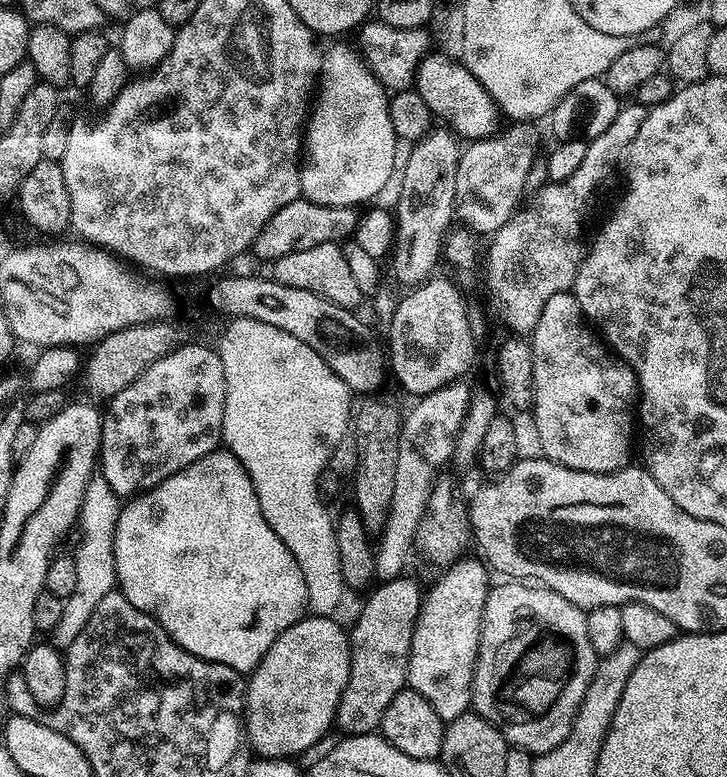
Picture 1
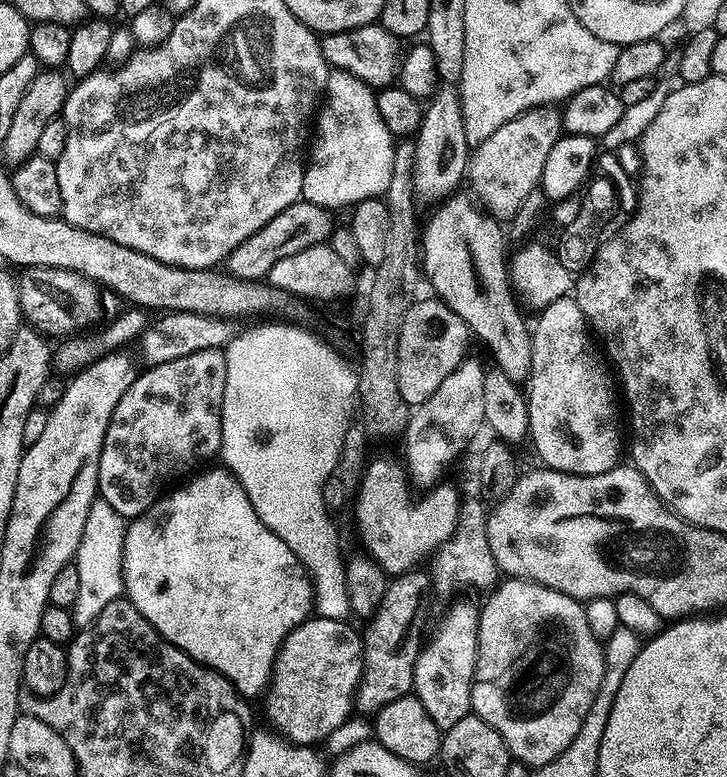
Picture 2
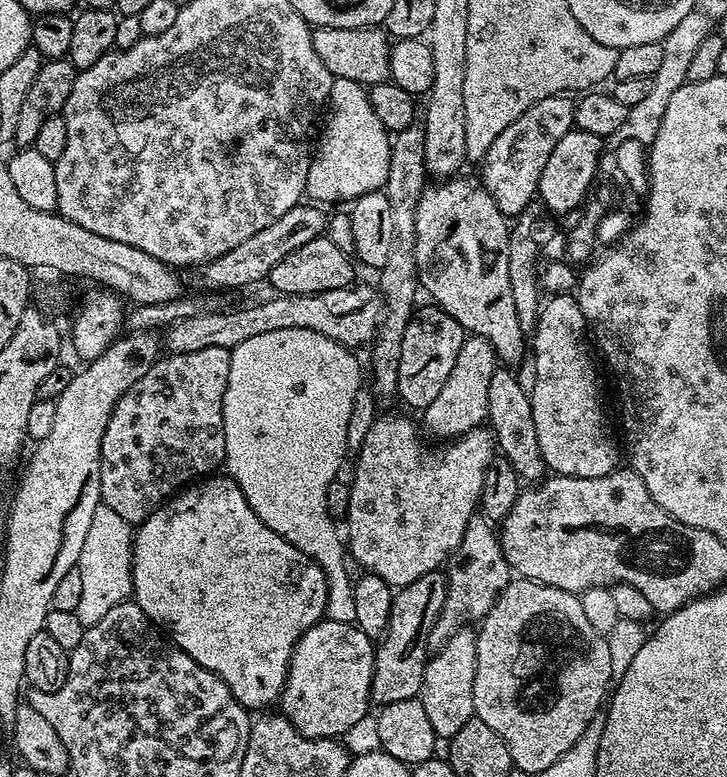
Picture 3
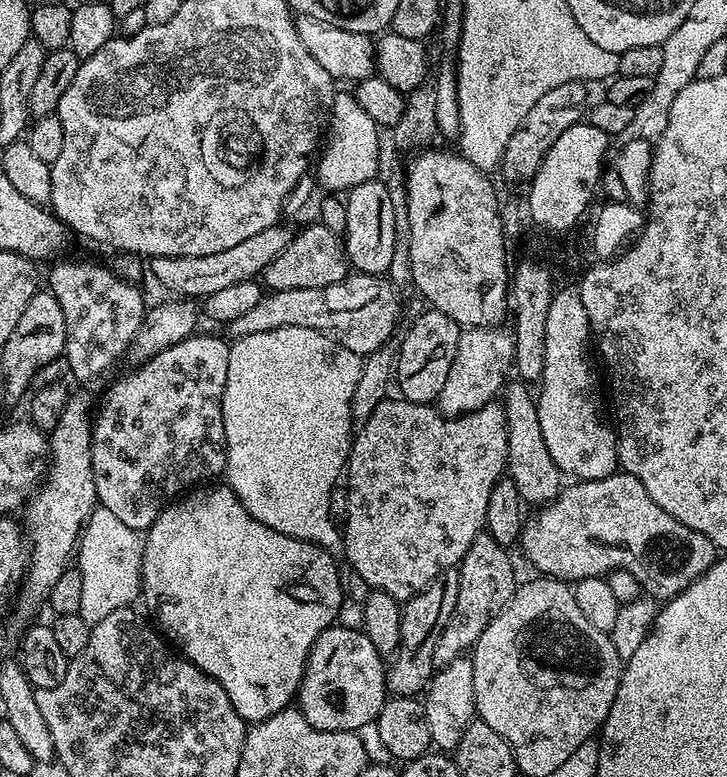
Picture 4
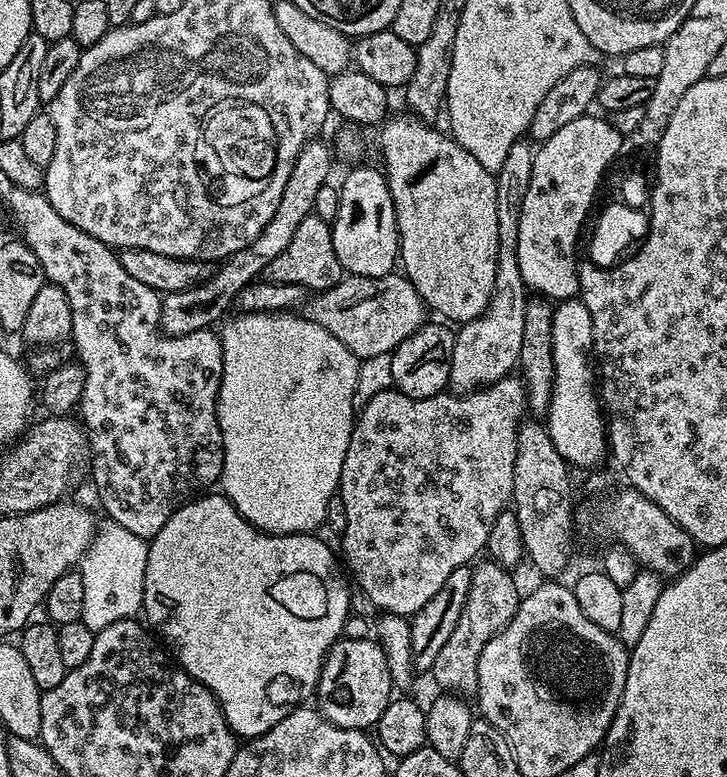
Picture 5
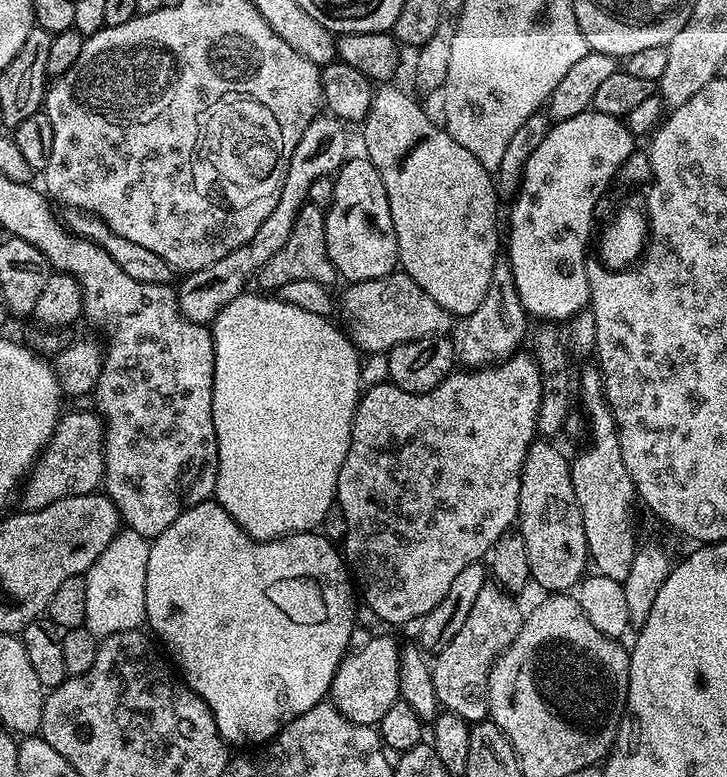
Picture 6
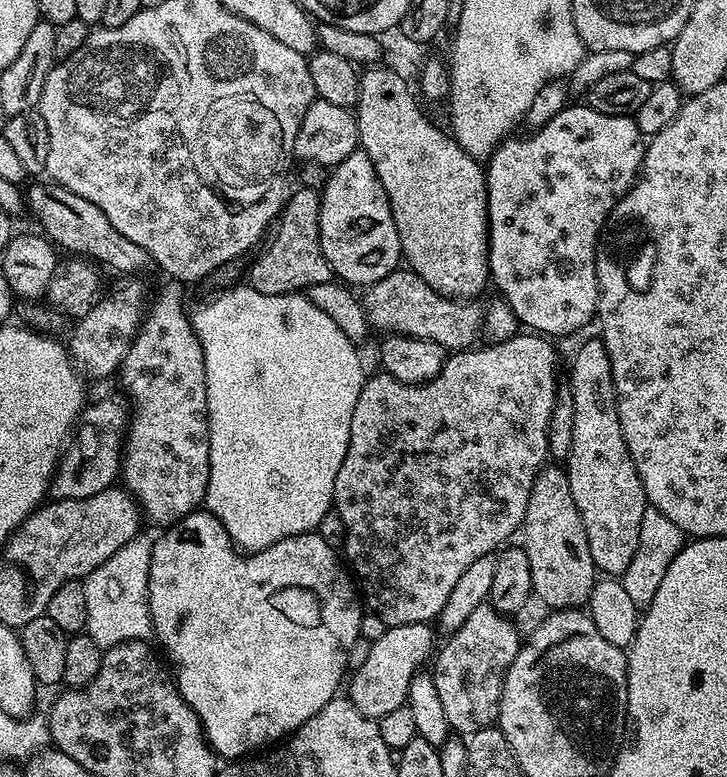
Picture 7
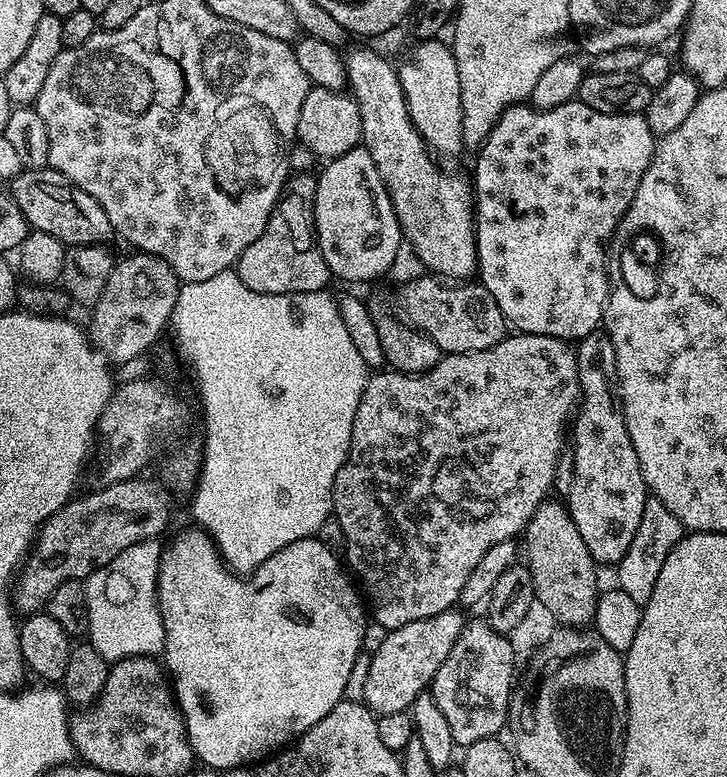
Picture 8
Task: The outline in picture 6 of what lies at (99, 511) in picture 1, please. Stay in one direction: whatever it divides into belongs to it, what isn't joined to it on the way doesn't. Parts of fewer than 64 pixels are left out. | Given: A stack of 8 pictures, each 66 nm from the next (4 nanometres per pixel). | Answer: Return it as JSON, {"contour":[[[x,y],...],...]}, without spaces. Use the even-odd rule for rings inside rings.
{"contour":[[[121,530],[117,536],[102,550],[102,554],[89,566],[86,582],[86,624],[97,638],[110,634],[130,632],[139,629],[145,623],[142,613],[142,598],[146,594],[146,562],[148,561],[149,541],[131,530]]]}

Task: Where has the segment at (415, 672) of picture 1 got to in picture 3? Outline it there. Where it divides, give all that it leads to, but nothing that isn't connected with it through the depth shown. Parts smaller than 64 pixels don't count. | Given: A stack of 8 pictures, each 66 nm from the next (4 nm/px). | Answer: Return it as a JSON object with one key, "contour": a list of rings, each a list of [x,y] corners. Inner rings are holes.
{"contour":[[[461,626],[445,644],[431,653],[424,665],[424,681],[418,699],[426,706],[430,726],[441,741],[452,739],[466,722],[474,718],[474,670],[476,669],[476,632],[471,627]]]}

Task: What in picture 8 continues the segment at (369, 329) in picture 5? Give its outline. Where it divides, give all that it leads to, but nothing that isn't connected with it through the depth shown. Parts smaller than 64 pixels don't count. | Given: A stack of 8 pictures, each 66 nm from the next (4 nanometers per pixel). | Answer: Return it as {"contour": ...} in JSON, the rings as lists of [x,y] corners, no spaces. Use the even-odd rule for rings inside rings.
{"contour":[[[432,274],[408,280],[400,288],[403,319],[419,332],[425,332],[440,347],[441,353],[466,354],[486,350],[506,335],[506,321],[494,294],[479,282],[445,282]]]}

